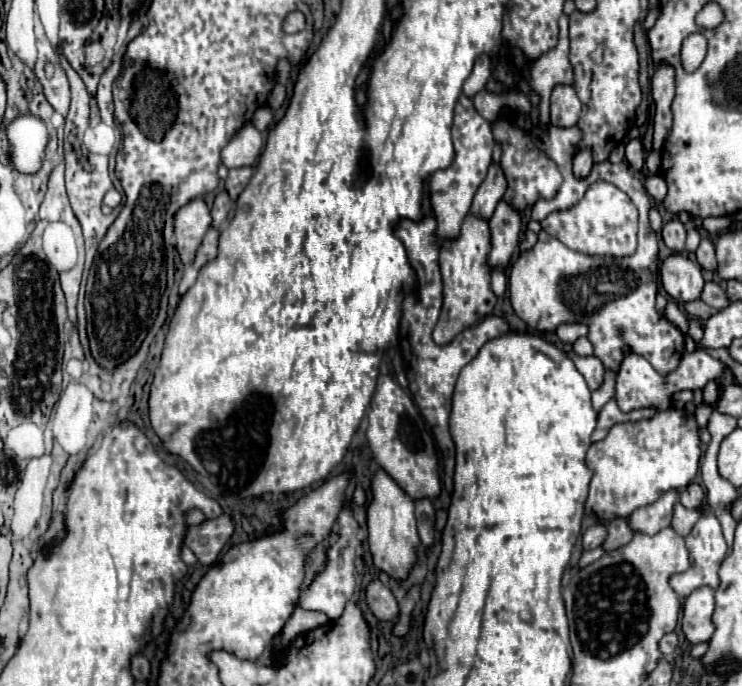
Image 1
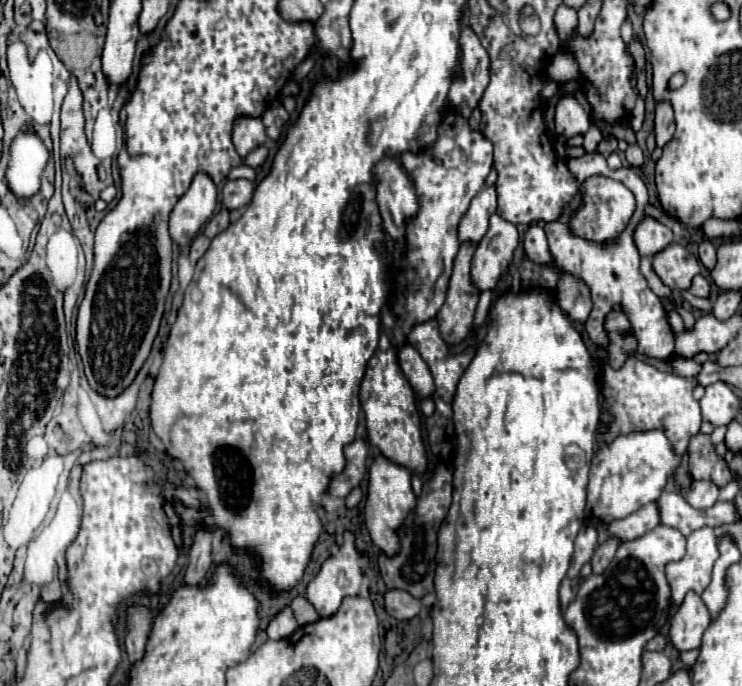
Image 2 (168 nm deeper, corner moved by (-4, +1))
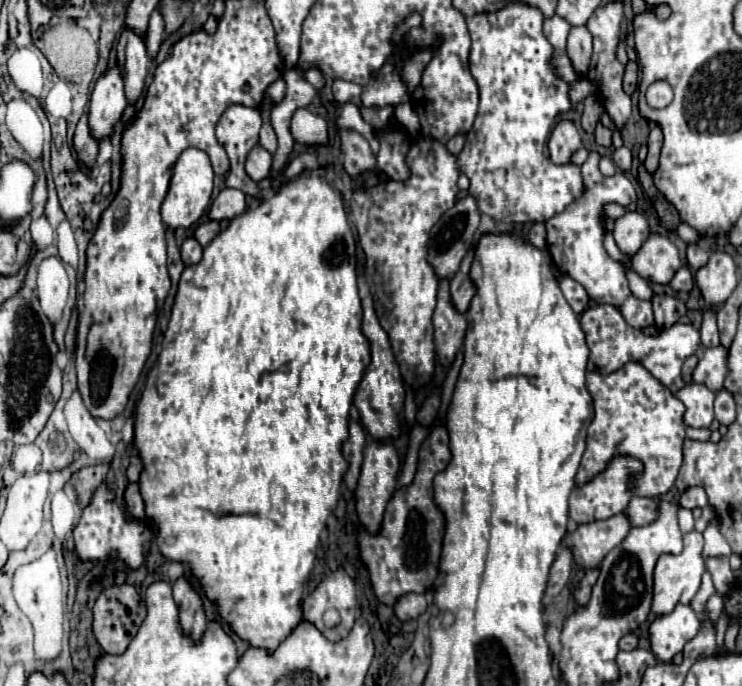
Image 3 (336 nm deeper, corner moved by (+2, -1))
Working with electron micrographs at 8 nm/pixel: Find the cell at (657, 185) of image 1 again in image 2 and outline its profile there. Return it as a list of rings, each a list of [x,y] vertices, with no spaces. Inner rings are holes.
[[[629,145],[627,151],[625,151],[625,157],[627,157],[627,163],[633,165],[633,167],[643,165],[643,151],[639,149],[639,145]]]

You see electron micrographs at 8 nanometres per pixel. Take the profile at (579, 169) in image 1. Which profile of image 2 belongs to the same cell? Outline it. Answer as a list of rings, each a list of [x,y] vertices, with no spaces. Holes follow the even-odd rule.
[[[591,125],[591,127],[589,127],[589,131],[583,135],[583,139],[585,139],[585,141],[583,141],[585,151],[587,151],[587,153],[593,153],[593,151],[595,151],[595,147],[597,147],[597,143],[601,141],[601,137],[603,137],[603,135],[601,135],[599,127],[597,127],[597,125]]]

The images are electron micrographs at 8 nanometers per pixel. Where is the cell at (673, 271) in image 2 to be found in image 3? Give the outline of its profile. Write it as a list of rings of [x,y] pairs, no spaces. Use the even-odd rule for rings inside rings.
[[[651,233],[643,247],[631,257],[633,271],[649,283],[671,283],[673,275],[681,269],[677,247],[663,235]]]

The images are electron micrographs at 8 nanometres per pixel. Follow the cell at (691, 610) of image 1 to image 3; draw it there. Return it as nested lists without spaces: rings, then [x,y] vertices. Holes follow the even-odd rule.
[[[679,603],[669,615],[657,617],[651,627],[651,651],[661,661],[671,661],[699,631],[699,617],[691,605]]]

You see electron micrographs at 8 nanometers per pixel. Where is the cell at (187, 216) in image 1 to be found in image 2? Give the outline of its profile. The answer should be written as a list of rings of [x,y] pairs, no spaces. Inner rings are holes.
[[[199,171],[191,187],[177,201],[169,215],[169,233],[177,245],[189,245],[191,239],[203,229],[217,207],[217,187],[213,179]]]

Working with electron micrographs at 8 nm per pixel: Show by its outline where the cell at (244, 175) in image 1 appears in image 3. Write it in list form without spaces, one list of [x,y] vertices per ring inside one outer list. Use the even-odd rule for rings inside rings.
[[[225,187],[225,189],[217,195],[217,199],[213,201],[211,211],[209,211],[209,217],[215,219],[215,221],[233,219],[235,215],[243,213],[245,209],[247,209],[245,193],[239,191],[239,189],[229,189],[229,187]]]

